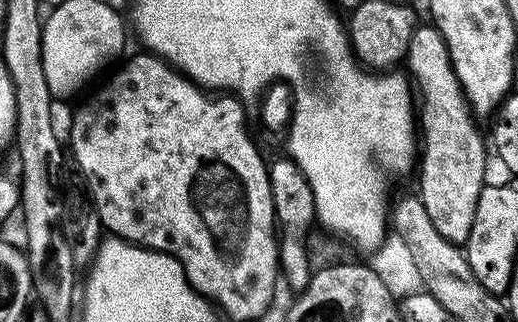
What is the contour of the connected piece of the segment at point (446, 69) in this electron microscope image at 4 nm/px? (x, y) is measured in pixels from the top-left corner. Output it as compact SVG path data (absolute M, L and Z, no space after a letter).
M434 25L416 26L411 44L405 56L406 62L411 62L411 69L423 90L423 127L421 123L421 166L419 171L418 198L425 205L425 213L429 213L434 228L445 235L450 243L466 244L473 223L476 221L477 201L480 199L481 189L487 185L487 151L483 148L483 139L475 128L477 122L471 107L460 87L458 77L447 55L447 43L443 34Z

